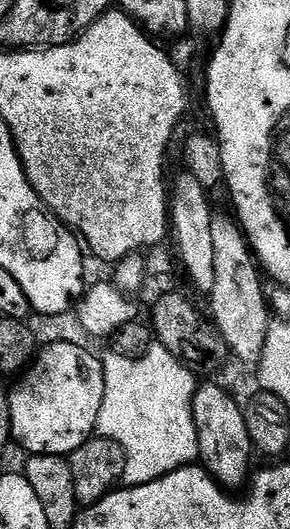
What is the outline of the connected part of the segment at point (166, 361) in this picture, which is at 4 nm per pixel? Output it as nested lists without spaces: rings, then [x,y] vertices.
[[[152,345],[140,359],[105,355],[102,362],[106,393],[96,431],[103,438],[118,441],[126,453],[123,482],[130,487],[146,485],[195,464],[200,458],[196,422],[192,417],[197,376],[159,345]]]

